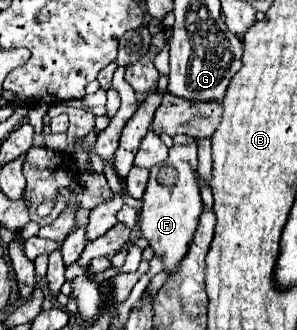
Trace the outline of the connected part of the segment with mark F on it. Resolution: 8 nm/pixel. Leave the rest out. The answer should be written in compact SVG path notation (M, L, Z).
M190 142L186 146L172 146L166 166L176 170L176 182L172 186L164 186L158 182L158 174L162 166L154 166L150 170L148 188L144 192L144 206L140 210L140 228L142 236L148 238L152 250L162 256L164 270L174 272L178 262L184 258L188 244L194 236L198 226L198 218L202 214L202 200L200 200L200 186L198 186L198 142Z

